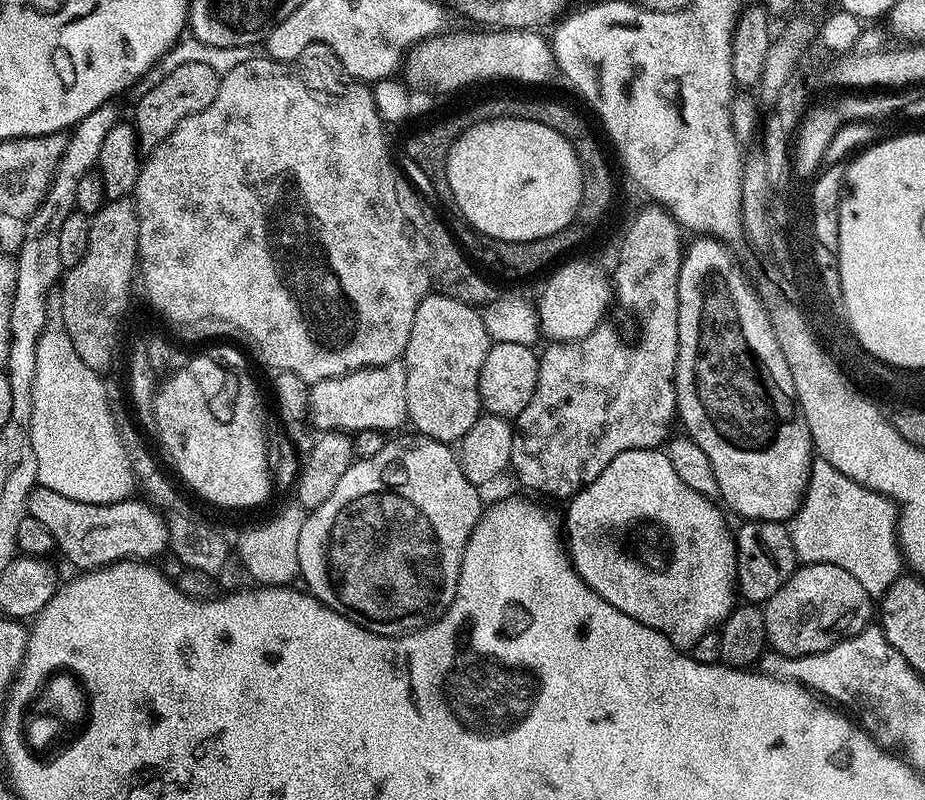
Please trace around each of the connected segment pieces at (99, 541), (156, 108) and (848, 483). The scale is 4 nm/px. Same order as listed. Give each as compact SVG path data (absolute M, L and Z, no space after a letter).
M35 487L28 495L27 515L38 518L46 530L50 530L50 538L54 538L58 552L61 552L76 570L95 570L122 560L151 561L160 551L169 547L168 525L165 517L151 504L140 498L119 500L113 504L91 504L78 502L74 498L66 498L66 494L58 494L58 490Z
M202 62L183 64L167 69L163 74L165 76L136 104L136 139L144 150L157 148L188 116L206 110L206 106L214 102L214 94L218 94L220 76L210 70L210 66L202 66Z
M816 458L812 461L812 475L804 491L804 503L790 521L792 545L797 561L804 564L842 566L862 585L862 590L873 598L882 598L886 590L902 575L902 553L898 547L898 509L887 496L871 492L866 486L846 478L830 462Z

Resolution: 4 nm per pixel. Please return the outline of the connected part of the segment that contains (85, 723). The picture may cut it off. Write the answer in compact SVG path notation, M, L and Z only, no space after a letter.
M56 664L56 670L44 672L44 680L36 684L36 693L32 696L32 701L26 705L26 711L22 722L26 723L28 718L50 718L58 726L58 745L54 746L54 754L46 756L36 756L30 754L30 749L26 748L24 742L24 752L28 752L28 760L32 764L39 762L42 766L52 768L56 760L64 760L84 736L88 736L88 728L92 728L92 720L96 720L96 700L92 700L92 688L88 688L88 680L80 676L80 672L68 670L68 664Z

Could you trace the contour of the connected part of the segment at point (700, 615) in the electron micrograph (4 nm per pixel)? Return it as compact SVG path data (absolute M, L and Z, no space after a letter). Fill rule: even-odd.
M643 448L642 450L626 450L626 454L618 454L593 484L588 485L582 493L583 499L592 500L592 512L583 516L578 509L572 508L568 512L569 524L566 524L566 540L570 545L570 555L573 564L580 577L585 580L591 588L599 594L610 606L618 606L622 614L630 614L638 622L658 630L670 641L673 646L681 650L691 650L702 638L702 634L719 629L724 620L731 614L732 609L738 603L738 585L736 583L736 538L733 529L728 529L724 516L715 508L709 497L698 494L678 478L674 466L670 466L670 458L667 451L655 448Z

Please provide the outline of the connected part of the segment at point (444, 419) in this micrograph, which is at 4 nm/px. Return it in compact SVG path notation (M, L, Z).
M439 294L425 296L414 314L414 326L410 326L410 338L406 342L406 350L402 357L406 370L408 420L416 427L413 429L419 435L451 445L461 441L474 426L482 415L478 378L482 362L486 362L489 347L490 337L484 325L484 317L473 305L463 304L454 298Z

